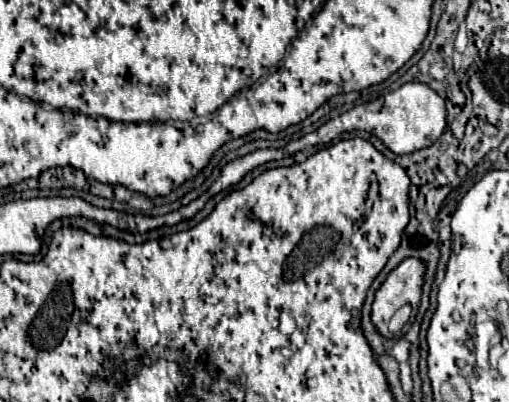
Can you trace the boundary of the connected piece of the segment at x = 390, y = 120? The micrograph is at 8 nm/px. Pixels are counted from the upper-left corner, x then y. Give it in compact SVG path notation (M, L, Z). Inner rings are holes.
M405 83L399 89L387 93L383 97L383 107L379 111L369 111L365 105L353 107L351 111L339 115L337 119L327 121L321 125L317 131L287 143L287 153L292 156L301 151L307 145L327 145L333 137L341 135L343 131L367 131L375 137L379 137L387 149L391 149L395 155L407 155L413 151L419 151L423 147L429 147L435 143L441 133L447 127L447 111L445 111L445 101L425 83Z

